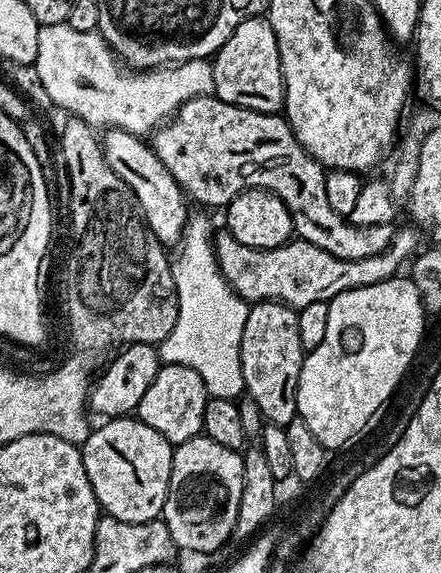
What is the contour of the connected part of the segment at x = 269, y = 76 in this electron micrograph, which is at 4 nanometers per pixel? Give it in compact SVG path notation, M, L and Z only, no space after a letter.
M258 16L243 20L227 36L227 40L212 55L211 65L213 67L213 94L219 100L227 104L235 104L239 108L251 108L251 112L263 112L264 114L278 113L285 105L285 81L281 71L279 60L279 44L275 40L275 28L271 28L268 17Z

